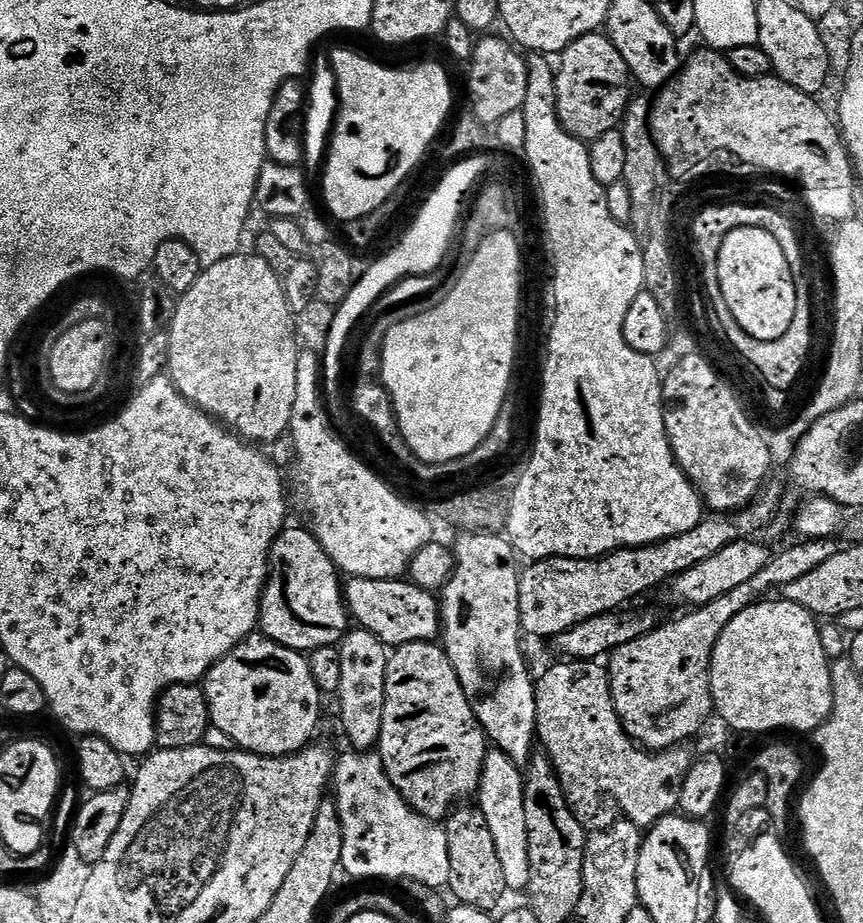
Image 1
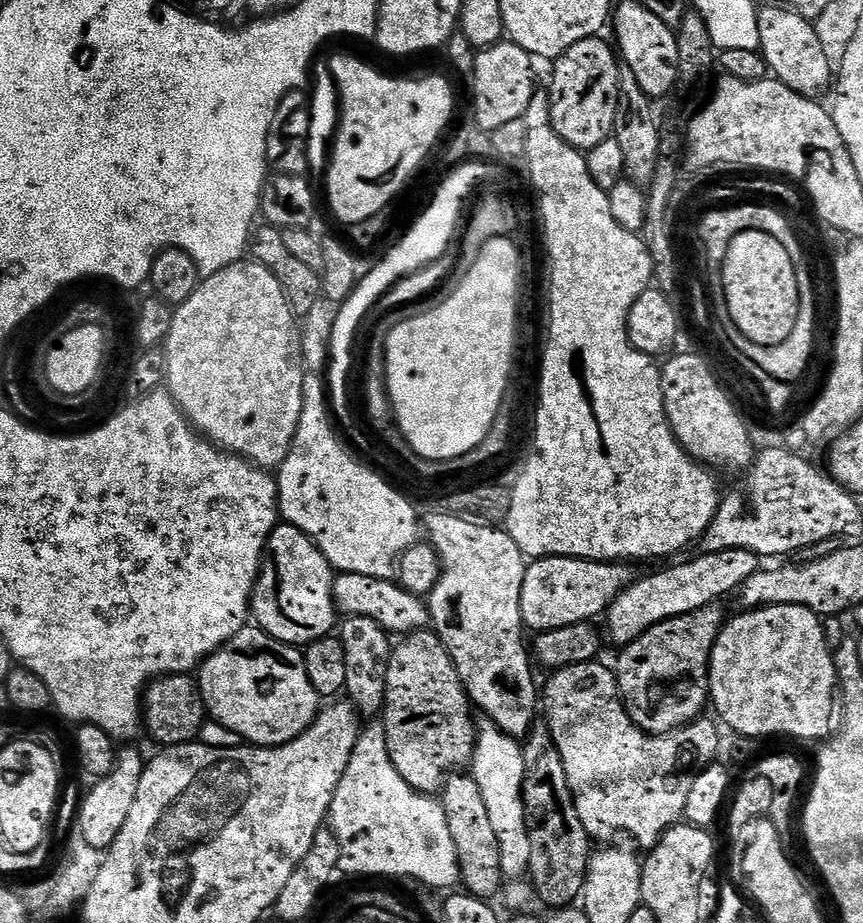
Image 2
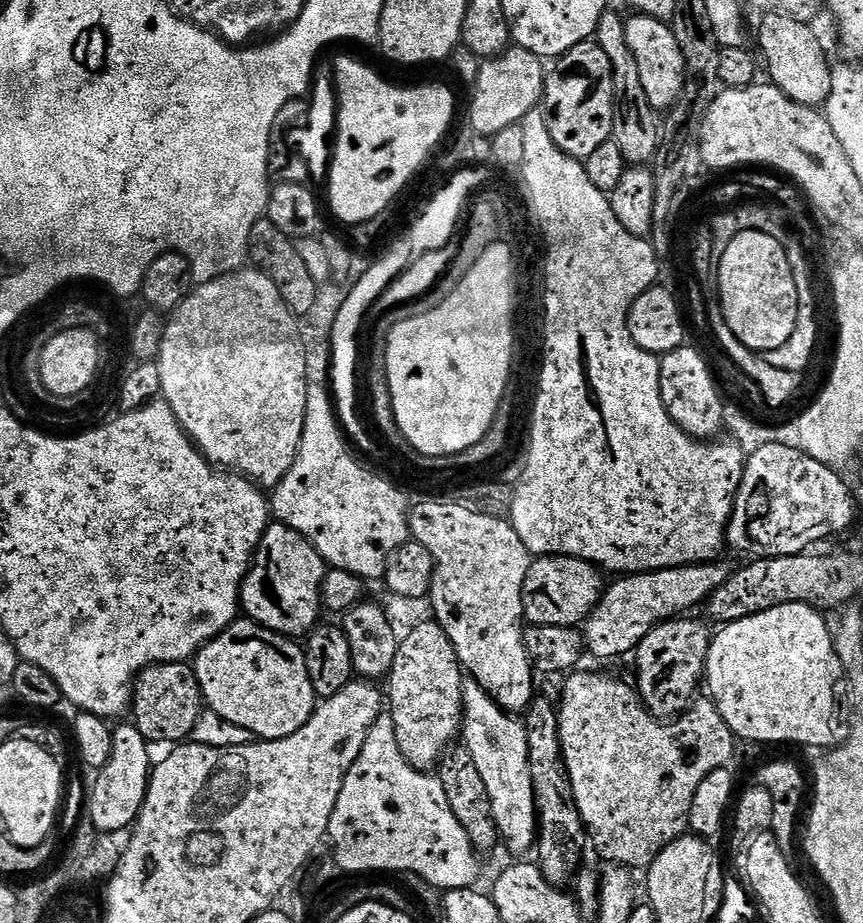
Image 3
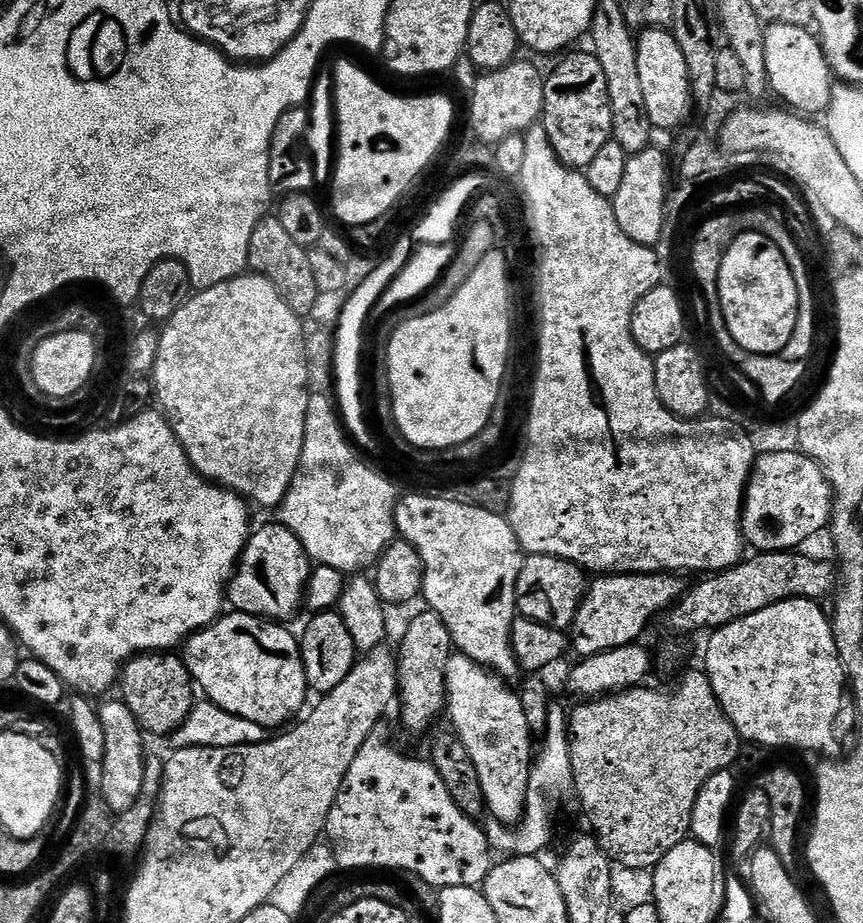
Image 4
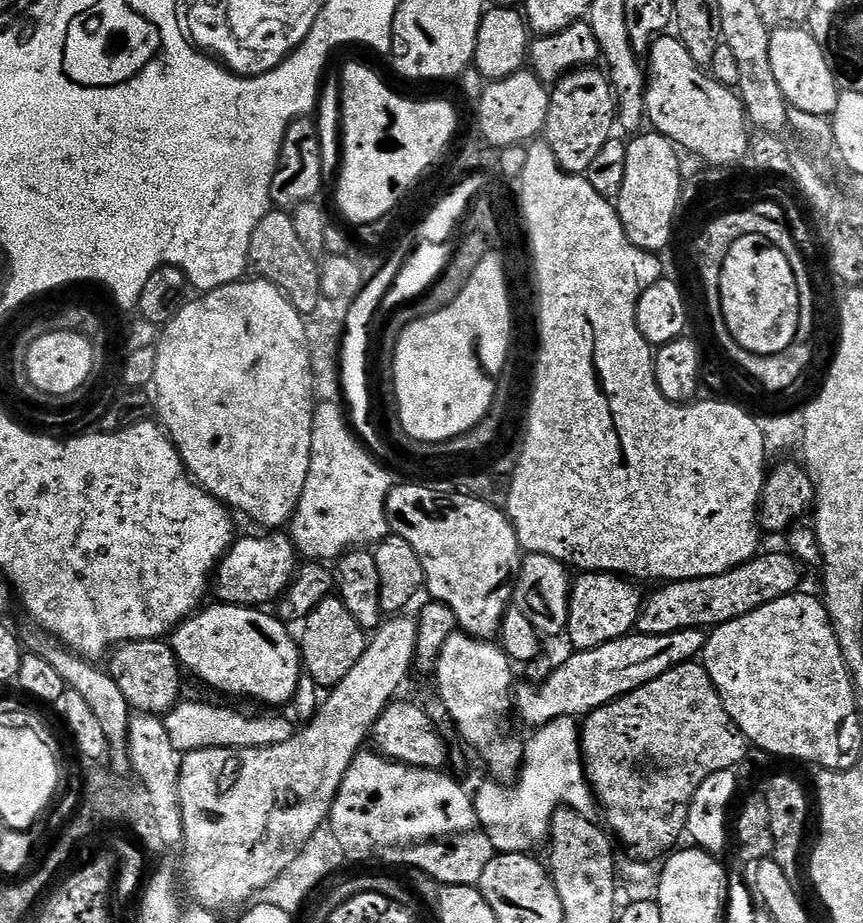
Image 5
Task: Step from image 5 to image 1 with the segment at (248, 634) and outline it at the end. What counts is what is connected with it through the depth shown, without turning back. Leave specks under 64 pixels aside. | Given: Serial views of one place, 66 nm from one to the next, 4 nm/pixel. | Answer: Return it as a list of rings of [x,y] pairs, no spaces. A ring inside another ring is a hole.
[[[256,634],[242,641],[233,651],[225,654],[202,681],[212,715],[211,727],[222,730],[232,738],[237,749],[259,756],[294,756],[309,747],[312,735],[320,724],[322,693],[310,674],[308,656],[275,644],[263,635]]]

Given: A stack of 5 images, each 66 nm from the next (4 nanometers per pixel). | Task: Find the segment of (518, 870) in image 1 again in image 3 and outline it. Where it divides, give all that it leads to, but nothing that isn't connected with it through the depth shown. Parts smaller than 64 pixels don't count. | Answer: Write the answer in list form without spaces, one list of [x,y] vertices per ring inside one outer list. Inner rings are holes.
[[[468,680],[463,688],[461,737],[488,791],[499,839],[504,846],[506,842],[507,850],[516,855],[513,857],[523,857],[520,855],[531,851],[537,839],[537,815],[523,721],[498,707],[475,681]]]

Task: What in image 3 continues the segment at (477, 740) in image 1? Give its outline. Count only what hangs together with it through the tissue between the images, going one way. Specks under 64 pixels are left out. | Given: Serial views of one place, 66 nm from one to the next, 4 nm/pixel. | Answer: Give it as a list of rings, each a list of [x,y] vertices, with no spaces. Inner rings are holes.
[[[427,619],[421,624],[414,625],[405,636],[403,633],[402,639],[396,646],[396,657],[392,663],[392,670],[386,677],[386,685],[388,684],[386,700],[394,718],[398,750],[402,750],[410,766],[421,770],[435,769],[444,752],[461,735],[463,688],[466,681],[465,673],[456,658],[454,646],[450,638],[446,638],[446,630],[442,630],[442,626],[436,623],[435,619]]]

